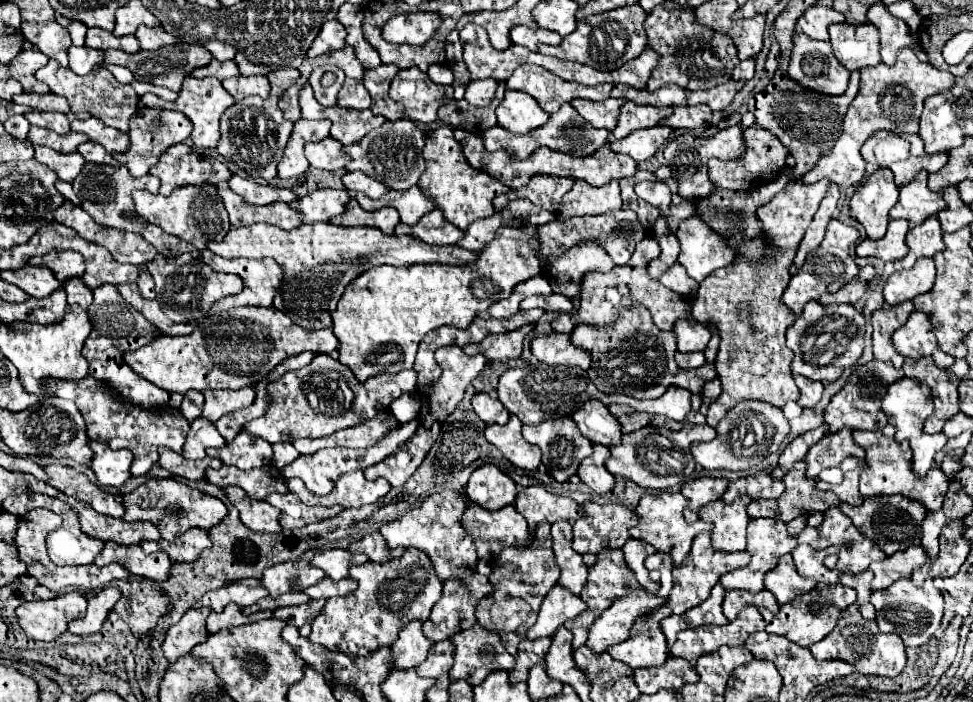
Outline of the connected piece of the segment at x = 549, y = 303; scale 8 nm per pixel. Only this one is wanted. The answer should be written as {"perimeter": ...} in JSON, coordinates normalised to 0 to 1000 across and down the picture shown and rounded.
{"perimeter":[[[567,417],[565,422],[546,422],[534,432],[534,439],[538,442],[550,437],[556,439],[560,444],[578,443],[578,446],[586,446],[586,443],[590,440],[590,434],[588,434],[588,429],[586,429],[584,423],[580,423],[580,420],[571,420],[571,417]]]}

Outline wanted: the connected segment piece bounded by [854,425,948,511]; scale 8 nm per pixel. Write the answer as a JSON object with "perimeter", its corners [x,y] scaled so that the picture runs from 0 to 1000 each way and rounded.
{"perimeter":[[[911,605],[909,611],[900,614],[890,614],[890,611],[880,611],[878,614],[878,628],[890,642],[890,657],[892,657],[892,671],[886,671],[884,677],[884,705],[894,708],[894,705],[919,705],[925,702],[929,708],[941,708],[941,714],[950,714],[954,728],[966,725],[970,714],[970,702],[974,697],[974,679],[966,671],[961,658],[960,671],[956,671],[952,679],[941,679],[937,674],[937,642],[932,628],[923,634],[919,623],[917,605]]]}

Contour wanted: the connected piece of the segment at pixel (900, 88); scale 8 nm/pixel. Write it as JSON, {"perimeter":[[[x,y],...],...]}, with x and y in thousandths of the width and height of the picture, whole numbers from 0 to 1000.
{"perimeter":[[[927,70],[917,95],[902,90],[900,95],[884,98],[884,127],[867,164],[863,195],[857,201],[857,209],[847,224],[841,226],[837,241],[832,241],[824,252],[824,258],[837,261],[849,252],[861,266],[880,266],[888,252],[890,232],[884,221],[884,209],[888,207],[892,192],[896,192],[900,184],[941,189],[950,141],[960,132],[966,132],[966,127],[974,127],[978,115],[980,115],[980,107],[960,98],[956,90],[943,87],[937,70]]]}

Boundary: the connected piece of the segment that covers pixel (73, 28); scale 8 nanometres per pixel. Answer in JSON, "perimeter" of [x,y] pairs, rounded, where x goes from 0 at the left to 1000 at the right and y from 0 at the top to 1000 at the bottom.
{"perimeter":[[[58,21],[58,30],[70,41],[74,64],[86,64],[86,53],[88,53],[88,36],[82,36],[82,30],[74,30],[70,24]]]}

